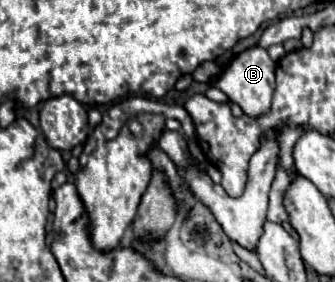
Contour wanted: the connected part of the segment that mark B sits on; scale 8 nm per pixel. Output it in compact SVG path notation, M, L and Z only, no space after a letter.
M253 46L253 48L247 48L245 52L241 52L223 70L223 74L211 82L211 86L225 92L227 98L231 102L239 104L247 116L259 116L259 114L269 112L269 106L271 106L271 96L273 96L273 90L275 90L275 66L277 64L269 58L265 48Z

